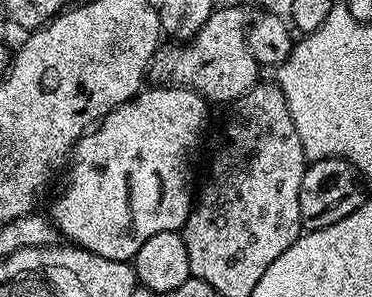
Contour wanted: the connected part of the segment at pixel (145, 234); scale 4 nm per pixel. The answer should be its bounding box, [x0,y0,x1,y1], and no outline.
[51,86,205,261]

